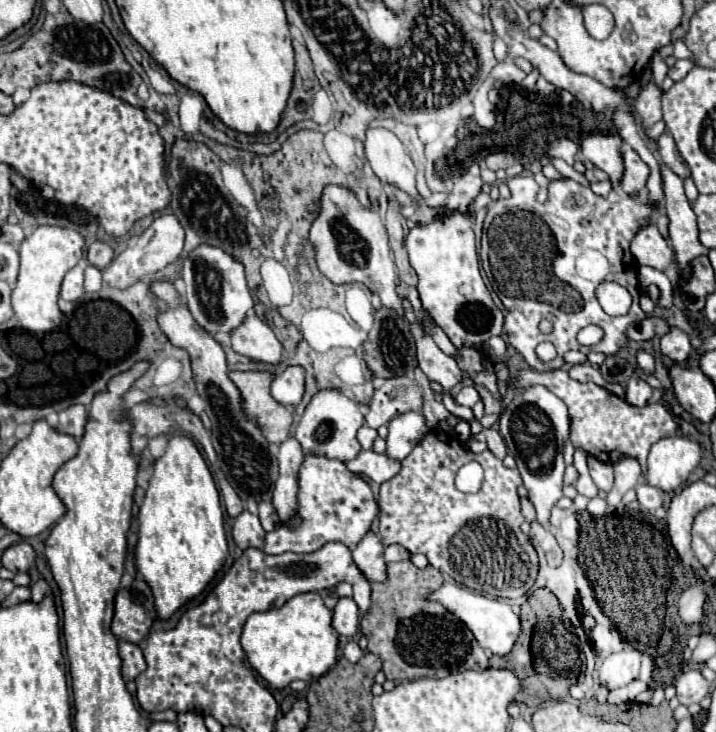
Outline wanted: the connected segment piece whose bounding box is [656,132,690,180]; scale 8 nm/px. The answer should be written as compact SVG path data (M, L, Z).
M664 132L660 138L656 138L656 146L658 146L658 156L660 156L664 166L668 166L682 180L690 178L690 170L688 170L686 162L682 160L682 156L678 154L678 148L676 148L676 142L674 142L672 134Z

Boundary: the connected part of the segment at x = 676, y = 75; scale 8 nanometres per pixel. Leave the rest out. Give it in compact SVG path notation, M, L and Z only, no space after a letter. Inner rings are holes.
M678 60L678 62L668 70L668 76L670 76L674 82L678 82L678 80L682 80L692 68L694 68L694 62L692 62L692 60Z

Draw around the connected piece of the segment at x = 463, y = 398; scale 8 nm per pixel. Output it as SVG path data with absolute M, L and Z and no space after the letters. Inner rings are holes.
M466 386L466 388L462 388L462 390L460 390L460 394L456 396L456 402L458 402L458 404L462 404L462 406L470 406L470 408L472 408L472 406L478 402L478 398L480 398L480 396L478 396L476 388Z

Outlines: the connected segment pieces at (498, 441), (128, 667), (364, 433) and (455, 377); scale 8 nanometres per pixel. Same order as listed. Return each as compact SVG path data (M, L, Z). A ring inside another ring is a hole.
M494 428L482 430L482 432L480 432L480 438L488 444L490 452L492 452L496 458L502 460L502 458L506 456L506 444L504 444L504 440L502 440L502 436L500 436L498 430L494 430Z
M120 642L120 656L122 656L122 676L126 680L134 680L140 672L146 670L146 660L142 650L136 644L130 642Z
M362 426L362 430L358 430L358 442L360 442L360 446L362 446L364 450L372 450L374 440L376 440L376 430L374 430L374 428Z
M398 280L398 296L402 300L402 308L404 308L404 314L406 314L406 320L410 324L410 330L412 330L412 336L416 338L416 348L418 348L418 366L420 370L432 380L432 382L438 382L442 388L452 390L456 384L462 382L462 370L458 368L456 360L448 354L444 354L436 344L434 340L424 334L420 328L418 328L418 322L410 310L410 302L408 302L408 296L404 292L404 282Z

